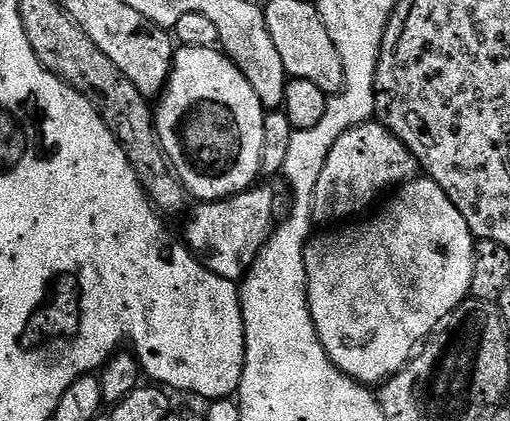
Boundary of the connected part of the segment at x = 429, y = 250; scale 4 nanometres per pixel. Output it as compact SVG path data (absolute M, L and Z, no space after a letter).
M419 175L398 186L398 193L399 197L393 198L372 221L367 221L364 225L355 225L352 229L335 227L330 231L320 232L323 233L320 237L318 235L312 236L306 247L303 248L305 275L307 276L307 305L311 309L311 318L317 327L319 342L323 344L329 359L340 371L345 375L349 375L355 381L363 382L368 387L386 381L387 378L399 372L411 360L413 354L420 348L421 343L442 326L447 316L462 301L468 300L471 291L471 280L473 279L473 255L475 254L476 238L471 236L469 223L465 223L461 211L457 211L457 207L453 207L446 191L438 183L432 181L430 177Z

